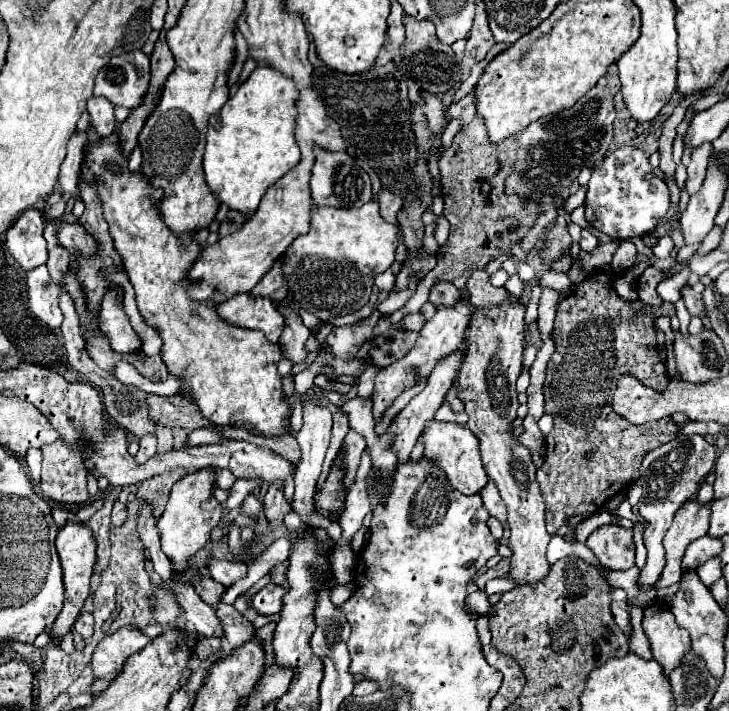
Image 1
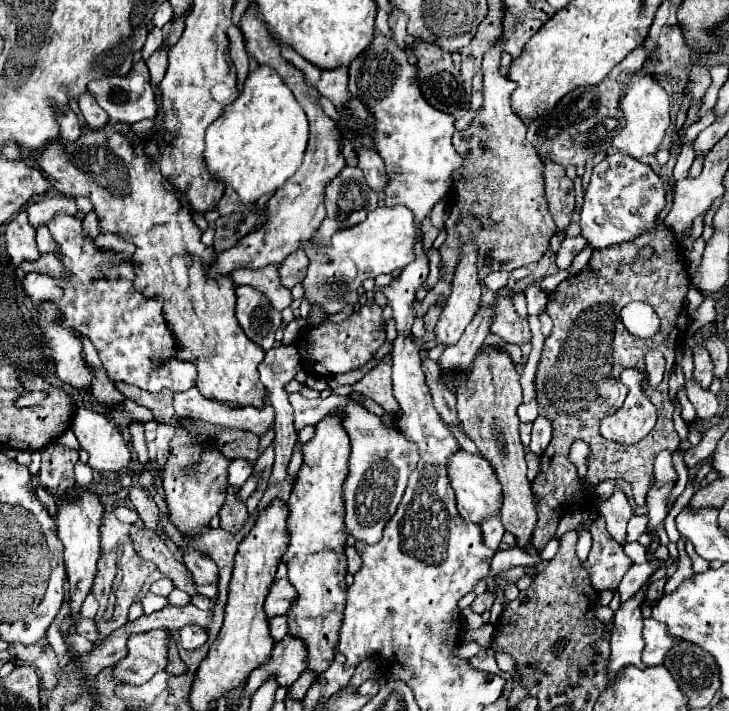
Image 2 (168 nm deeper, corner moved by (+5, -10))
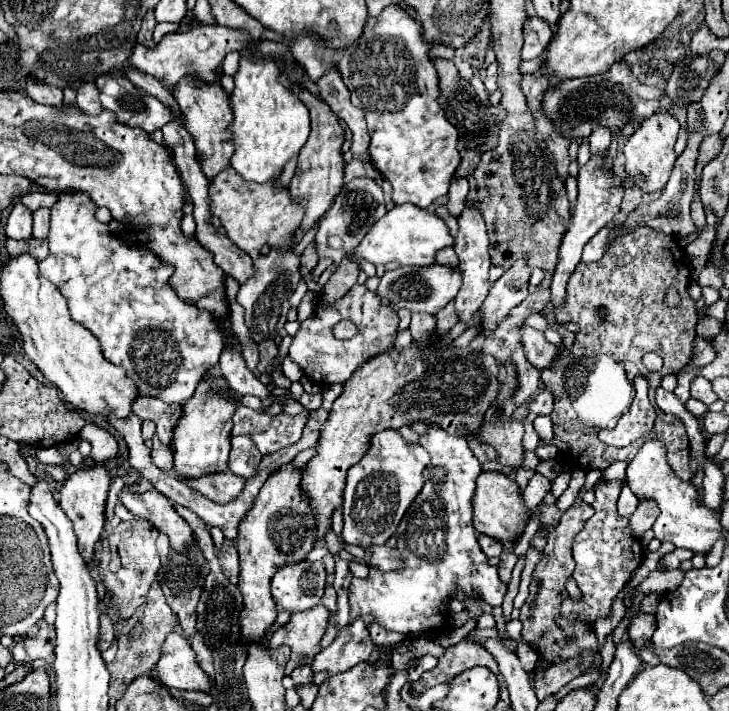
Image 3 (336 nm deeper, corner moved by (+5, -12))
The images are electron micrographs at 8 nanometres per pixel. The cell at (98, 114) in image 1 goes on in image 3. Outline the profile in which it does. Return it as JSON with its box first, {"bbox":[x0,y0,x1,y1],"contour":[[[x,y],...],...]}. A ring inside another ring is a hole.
{"bbox":[76,84,102,114],"contour":[[[82,84],[78,88],[78,98],[76,98],[76,106],[86,112],[86,114],[98,114],[102,110],[100,100],[98,100],[98,90],[94,84]]]}

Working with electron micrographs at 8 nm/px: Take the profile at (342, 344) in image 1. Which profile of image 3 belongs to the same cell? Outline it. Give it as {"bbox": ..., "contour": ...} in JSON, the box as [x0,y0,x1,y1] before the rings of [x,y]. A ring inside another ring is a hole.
{"bbox":[290,284,398,386],"contour":[[[356,284],[342,300],[338,300],[334,306],[316,306],[312,316],[300,324],[300,330],[292,338],[290,346],[290,358],[302,368],[302,372],[320,386],[330,384],[344,384],[356,368],[366,364],[366,360],[386,352],[392,348],[398,328],[398,316],[396,310],[390,306],[380,304],[380,296],[376,292],[370,292],[366,286]],[[338,320],[352,320],[358,328],[358,334],[350,340],[336,340],[332,336],[332,326]]]}

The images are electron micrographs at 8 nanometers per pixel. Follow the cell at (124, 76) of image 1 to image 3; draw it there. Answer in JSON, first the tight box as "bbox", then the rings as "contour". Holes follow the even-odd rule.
{"bbox":[96,74,174,132],"contour":[[[106,74],[96,80],[102,108],[114,112],[126,126],[138,126],[146,132],[162,128],[174,114],[154,96],[134,86],[122,74]]]}

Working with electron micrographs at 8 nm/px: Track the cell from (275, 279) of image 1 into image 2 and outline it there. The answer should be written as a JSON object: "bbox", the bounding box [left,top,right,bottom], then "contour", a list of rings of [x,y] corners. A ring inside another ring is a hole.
{"bbox":[280,248,308,288],"contour":[[[298,248],[294,254],[290,254],[282,266],[280,266],[280,278],[282,284],[286,288],[294,288],[298,282],[302,282],[302,278],[306,276],[306,268],[308,268],[308,256],[304,254],[302,248]]]}

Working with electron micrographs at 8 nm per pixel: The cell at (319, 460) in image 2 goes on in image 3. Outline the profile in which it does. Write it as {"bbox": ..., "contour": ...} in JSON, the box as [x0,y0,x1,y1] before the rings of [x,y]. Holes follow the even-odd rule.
{"bbox":[302,342,498,542],"contour":[[[412,342],[410,348],[406,348],[402,354],[396,354],[394,350],[388,350],[354,372],[354,376],[344,384],[344,392],[334,400],[328,420],[322,424],[320,438],[316,444],[316,456],[308,460],[308,464],[302,470],[302,492],[310,500],[310,508],[314,512],[316,520],[316,542],[322,542],[322,532],[326,528],[332,528],[332,514],[342,506],[342,492],[344,492],[344,480],[350,466],[354,466],[368,448],[370,436],[374,432],[386,430],[386,428],[400,428],[414,420],[426,422],[426,424],[438,424],[450,434],[462,434],[462,426],[466,426],[472,434],[478,432],[482,424],[482,416],[488,410],[488,406],[496,400],[498,394],[498,362],[484,354],[472,354],[472,356],[454,356],[454,358],[440,358],[438,350],[432,348],[430,360],[420,360],[420,348],[416,342]]]}

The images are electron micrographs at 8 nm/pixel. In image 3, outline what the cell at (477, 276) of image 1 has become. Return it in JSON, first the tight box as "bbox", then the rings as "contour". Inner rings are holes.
{"bbox":[520,326,558,370],"contour":[[[522,326],[520,336],[522,336],[524,352],[526,352],[526,358],[530,360],[530,364],[534,364],[538,370],[548,368],[548,364],[558,354],[558,346],[550,344],[544,338],[544,332],[540,332],[536,328],[530,328],[530,326]]]}

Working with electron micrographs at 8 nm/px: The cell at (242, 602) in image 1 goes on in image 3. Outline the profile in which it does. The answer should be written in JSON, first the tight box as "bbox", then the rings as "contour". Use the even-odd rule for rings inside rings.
{"bbox":[305,543,329,564],"contour":[[[317,543],[316,546],[306,556],[305,561],[312,564],[321,561],[322,558],[329,553],[325,543]]]}

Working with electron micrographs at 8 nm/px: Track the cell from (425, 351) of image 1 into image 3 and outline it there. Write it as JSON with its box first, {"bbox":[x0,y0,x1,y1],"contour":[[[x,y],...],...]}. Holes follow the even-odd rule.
{"bbox":[454,208,490,322],"contour":[[[472,208],[462,210],[462,214],[458,218],[458,226],[460,226],[460,232],[456,236],[454,250],[456,250],[458,260],[460,260],[458,270],[462,274],[462,288],[460,288],[458,296],[454,298],[454,306],[456,306],[456,314],[458,314],[460,322],[468,322],[468,320],[474,318],[482,300],[486,298],[486,292],[490,290],[490,282],[488,282],[488,268],[490,268],[488,234],[486,234],[486,226],[484,226],[484,220],[482,220],[480,212],[472,210]]]}

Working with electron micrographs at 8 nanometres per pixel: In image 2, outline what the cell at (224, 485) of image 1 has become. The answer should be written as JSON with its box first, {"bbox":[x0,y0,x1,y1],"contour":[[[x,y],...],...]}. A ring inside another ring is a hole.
{"bbox":[228,458,254,486],"contour":[[[236,458],[230,462],[230,474],[228,474],[228,484],[230,486],[242,486],[254,472],[254,462],[246,458]]]}

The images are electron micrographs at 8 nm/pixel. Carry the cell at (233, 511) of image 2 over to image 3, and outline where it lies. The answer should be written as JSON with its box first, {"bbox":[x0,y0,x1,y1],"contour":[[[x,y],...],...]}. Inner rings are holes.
{"bbox":[186,470,244,504],"contour":[[[230,470],[216,472],[216,474],[206,474],[202,478],[188,480],[186,484],[190,488],[198,490],[200,494],[206,494],[210,500],[214,500],[218,504],[228,504],[244,488],[244,480],[240,476],[234,476]]]}

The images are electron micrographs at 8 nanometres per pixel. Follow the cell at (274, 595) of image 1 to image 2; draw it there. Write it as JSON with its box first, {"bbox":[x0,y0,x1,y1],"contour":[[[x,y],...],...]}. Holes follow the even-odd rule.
{"bbox":[264,578,298,616],"contour":[[[280,578],[272,582],[270,594],[266,598],[264,610],[266,614],[272,616],[280,616],[280,614],[288,614],[288,610],[292,608],[292,602],[298,598],[298,592],[294,590],[294,586],[290,586],[288,578]]]}

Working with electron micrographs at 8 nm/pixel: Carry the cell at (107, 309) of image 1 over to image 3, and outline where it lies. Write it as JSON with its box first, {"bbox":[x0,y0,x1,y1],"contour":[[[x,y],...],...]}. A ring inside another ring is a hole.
{"bbox":[40,194,224,402],"contour":[[[62,194],[50,212],[50,254],[40,262],[40,276],[50,280],[68,298],[74,320],[98,336],[106,360],[126,370],[140,396],[156,396],[162,402],[188,400],[206,370],[218,362],[224,348],[222,334],[212,316],[176,296],[168,284],[174,272],[170,264],[158,260],[144,244],[126,244],[112,236],[108,226],[96,220],[96,204],[86,194]]]}

